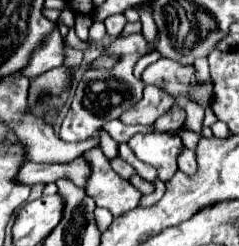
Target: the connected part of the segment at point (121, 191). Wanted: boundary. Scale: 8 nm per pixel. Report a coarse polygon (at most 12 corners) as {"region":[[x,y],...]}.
{"region":[[99,147],[85,191],[97,207],[119,217],[139,205],[141,193],[111,169]]}

